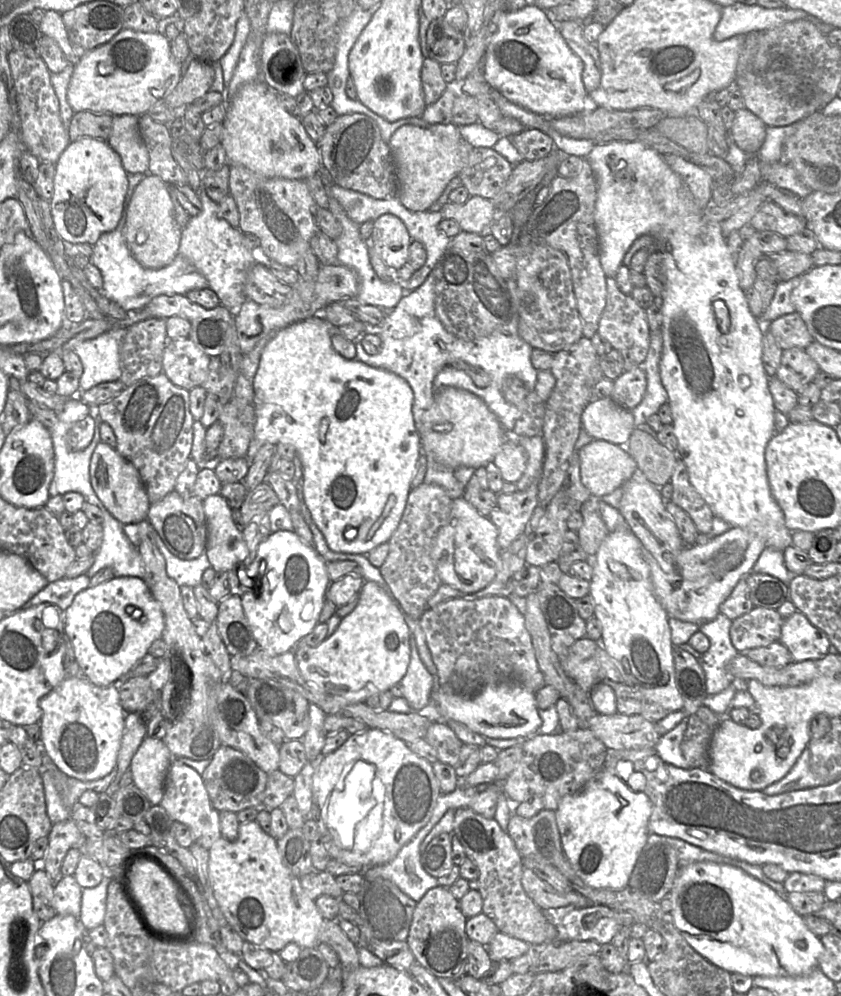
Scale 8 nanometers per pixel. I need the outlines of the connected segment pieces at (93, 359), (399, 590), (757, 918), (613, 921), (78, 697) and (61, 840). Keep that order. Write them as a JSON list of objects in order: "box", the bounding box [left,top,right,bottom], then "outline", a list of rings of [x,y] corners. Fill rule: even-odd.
[{"box":[74,309,152,391],"outline":[[[144,309],[128,311],[126,318],[120,321],[108,332],[101,335],[85,340],[78,344],[74,348],[74,352],[80,357],[83,364],[83,373],[79,377],[80,391],[86,391],[100,383],[111,382],[119,380],[121,377],[121,358],[120,358],[120,346],[126,330],[132,324],[152,317],[149,313],[146,313]]]},{"box":[380,483,453,619],"outline":[[[422,483],[412,488],[401,521],[388,542],[389,553],[380,572],[404,617],[420,619],[429,599],[442,585],[432,559],[432,549],[438,531],[449,521],[453,502],[438,485]]]},{"box":[670,861,824,976],"outline":[[[711,861],[694,862],[679,869],[670,891],[671,914],[688,944],[712,964],[745,976],[802,976],[819,967],[824,946],[788,901],[767,884],[741,868]]]},{"box":[562,905,621,944],"outline":[[[605,905],[575,908],[562,921],[567,940],[593,940],[610,944],[621,929],[617,911]]]},{"box":[39,676,125,781],"outline":[[[66,676],[57,687],[40,700],[39,706],[42,710],[39,721],[41,742],[59,771],[81,781],[93,781],[105,777],[116,768],[125,717],[117,686],[99,687],[92,684],[87,678]]]},{"box":[40,819,81,885],"outline":[[[72,819],[52,824],[47,836],[48,846],[40,863],[54,885],[63,877],[61,865],[67,851],[72,848],[81,835]]]}]

